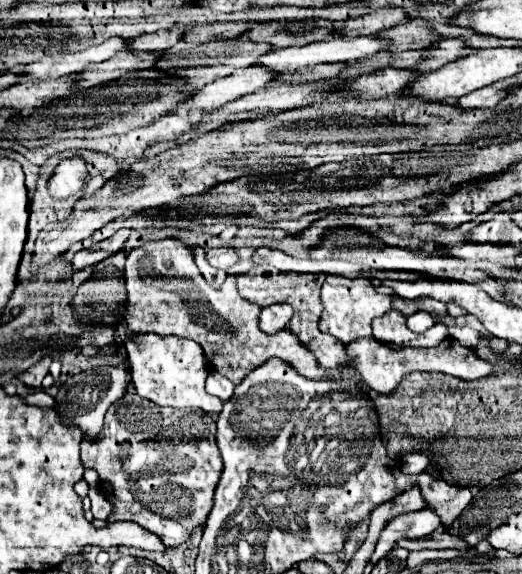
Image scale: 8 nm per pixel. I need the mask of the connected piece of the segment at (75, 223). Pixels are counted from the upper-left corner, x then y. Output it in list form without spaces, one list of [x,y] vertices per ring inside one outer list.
[[[110,210],[74,212],[65,221],[56,221],[43,229],[35,242],[32,275],[38,267],[52,263],[72,244],[91,236],[96,230],[111,222]]]

